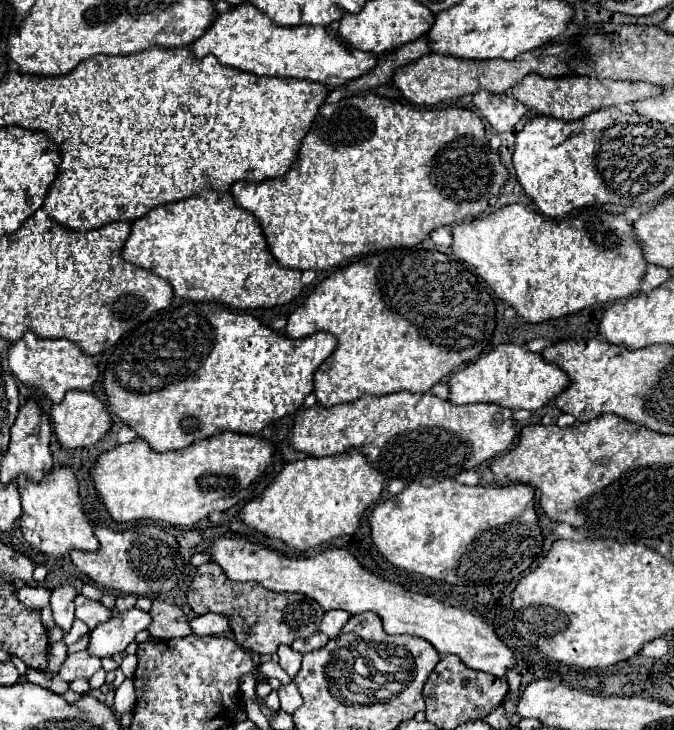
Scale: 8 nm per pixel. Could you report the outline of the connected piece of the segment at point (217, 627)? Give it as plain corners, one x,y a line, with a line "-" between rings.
203,614
189,620
193,636
217,636
229,630
229,624
221,614

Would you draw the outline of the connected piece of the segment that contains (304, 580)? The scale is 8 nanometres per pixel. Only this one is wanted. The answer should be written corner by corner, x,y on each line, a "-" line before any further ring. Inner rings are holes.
219,538
207,548
207,552
211,552
211,558
231,580
257,580
273,592
301,592
321,604
323,610
341,608
351,614
375,612
387,634
419,636
431,642
439,654
455,654
473,670
505,678
505,672
515,668
513,652
497,638
495,630
485,624
481,616
463,608
443,606
429,596
381,580
367,572
347,550
333,548
311,558
289,558
243,538

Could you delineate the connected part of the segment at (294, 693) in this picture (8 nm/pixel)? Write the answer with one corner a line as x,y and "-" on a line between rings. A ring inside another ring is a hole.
293,682
279,688
279,700
281,700
281,710
287,714
293,714
303,704
301,694

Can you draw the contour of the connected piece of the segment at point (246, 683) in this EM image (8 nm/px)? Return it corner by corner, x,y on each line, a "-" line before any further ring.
243,676
241,678
241,694
243,694
243,698
249,698
249,700
259,700
259,696
255,694
255,678
253,676

